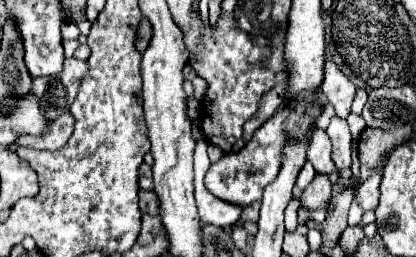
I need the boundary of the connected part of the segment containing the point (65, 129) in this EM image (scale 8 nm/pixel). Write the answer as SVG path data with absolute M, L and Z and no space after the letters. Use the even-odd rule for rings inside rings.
M65 112L51 124L49 132L45 132L43 136L21 136L17 144L37 148L37 150L59 150L73 134L73 124L75 120L71 112Z

